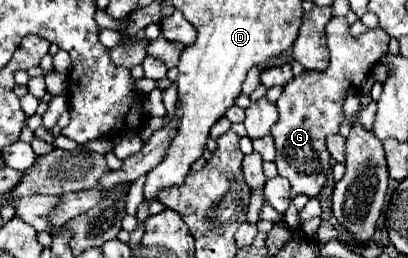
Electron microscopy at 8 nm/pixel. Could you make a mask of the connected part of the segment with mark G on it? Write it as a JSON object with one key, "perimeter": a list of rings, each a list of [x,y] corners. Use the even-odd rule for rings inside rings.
{"perimeter":[[[331,18],[327,28],[327,44],[331,52],[331,62],[321,72],[303,72],[293,78],[287,88],[283,88],[281,98],[277,100],[279,120],[273,124],[271,134],[277,146],[277,170],[279,176],[291,182],[291,194],[305,194],[309,198],[317,196],[327,182],[329,174],[329,152],[325,148],[325,136],[339,130],[343,116],[343,100],[347,94],[361,90],[361,80],[367,78],[373,64],[387,50],[389,34],[383,28],[369,30],[359,38],[349,34],[349,24],[345,18]]]}

